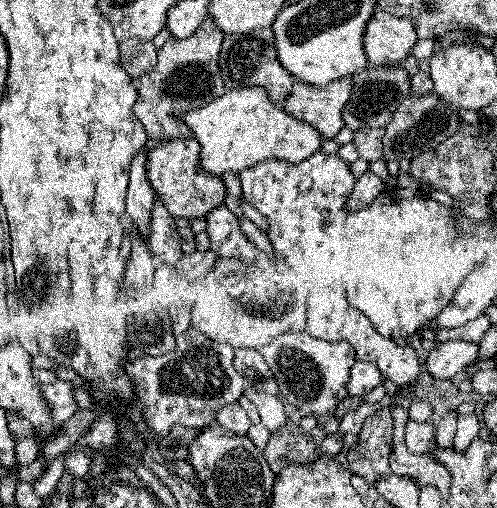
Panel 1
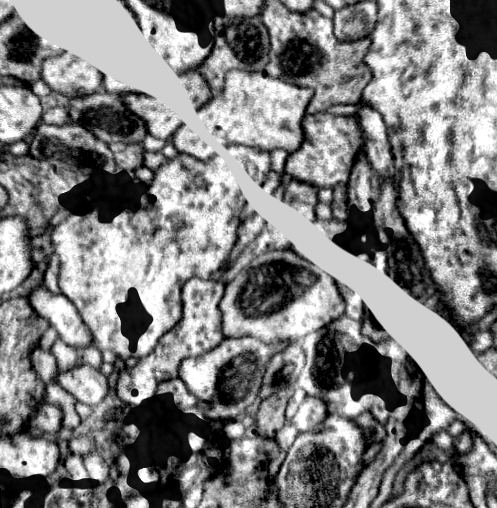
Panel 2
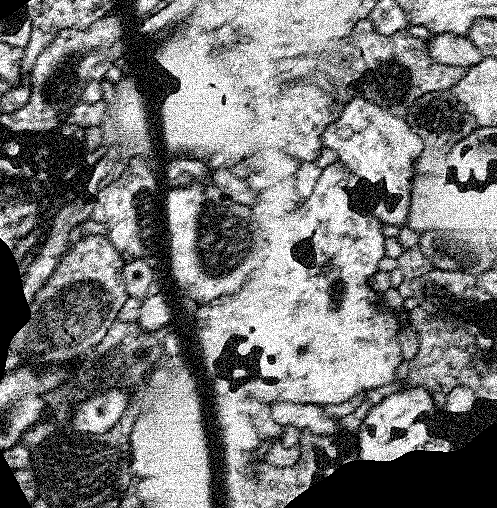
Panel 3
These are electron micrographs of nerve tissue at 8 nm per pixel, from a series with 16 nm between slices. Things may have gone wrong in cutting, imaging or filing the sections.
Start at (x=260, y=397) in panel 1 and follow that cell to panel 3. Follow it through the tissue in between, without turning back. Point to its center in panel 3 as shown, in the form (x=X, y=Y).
(x=159, y=310)

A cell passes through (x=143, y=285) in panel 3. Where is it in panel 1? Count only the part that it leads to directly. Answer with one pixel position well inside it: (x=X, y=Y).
(x=233, y=416)

